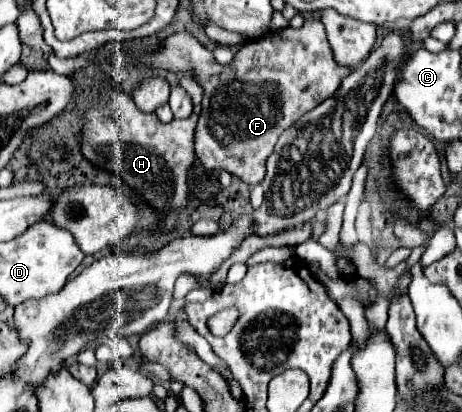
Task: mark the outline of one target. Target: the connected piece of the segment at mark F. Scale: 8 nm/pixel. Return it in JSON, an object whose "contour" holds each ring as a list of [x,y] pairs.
{"contour":[[[307,19],[303,27],[283,27],[277,31],[267,33],[259,41],[245,43],[237,53],[233,63],[221,67],[213,63],[211,51],[207,51],[191,33],[181,31],[167,37],[157,51],[151,55],[145,55],[141,59],[129,61],[129,55],[125,51],[115,51],[107,59],[115,69],[125,73],[129,77],[135,73],[135,69],[165,69],[171,73],[191,75],[195,81],[203,87],[203,103],[201,103],[201,115],[195,129],[195,153],[205,169],[225,169],[239,177],[241,181],[255,185],[261,183],[265,177],[265,161],[273,153],[273,147],[279,139],[279,135],[295,125],[305,113],[309,113],[313,107],[317,107],[321,101],[329,99],[341,85],[341,81],[353,73],[353,67],[341,65],[335,61],[331,45],[325,35],[325,27],[321,21]]]}

